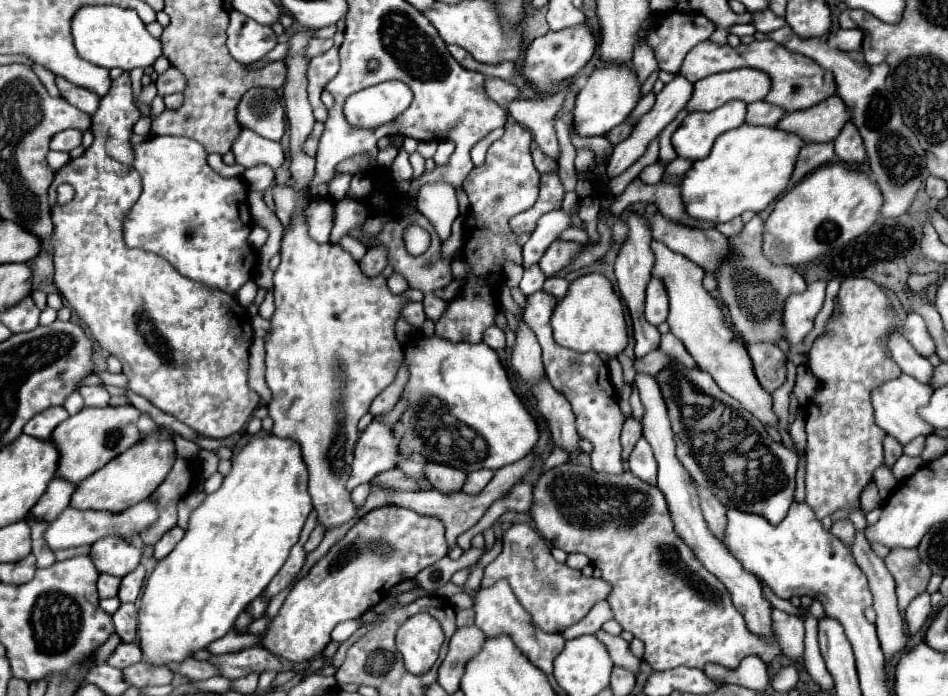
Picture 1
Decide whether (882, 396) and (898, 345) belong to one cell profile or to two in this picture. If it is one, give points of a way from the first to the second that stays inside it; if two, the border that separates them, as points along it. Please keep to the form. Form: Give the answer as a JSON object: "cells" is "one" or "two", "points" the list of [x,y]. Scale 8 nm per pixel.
{"cells":"two","points":[[903,373],[909,374],[918,382],[930,385]]}

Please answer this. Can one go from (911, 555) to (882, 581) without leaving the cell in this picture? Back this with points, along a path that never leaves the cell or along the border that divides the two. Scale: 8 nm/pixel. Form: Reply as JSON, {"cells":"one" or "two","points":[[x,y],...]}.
{"cells":"two","points":[[883,558],[883,561],[886,563],[886,568],[888,568],[890,574],[892,574],[892,576],[894,577],[897,605],[899,611],[903,613]]}

